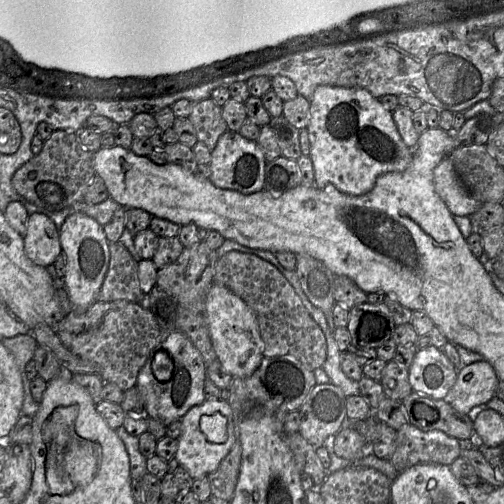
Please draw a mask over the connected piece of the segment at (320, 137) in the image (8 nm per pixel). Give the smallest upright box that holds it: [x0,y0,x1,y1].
[306,86,413,195]

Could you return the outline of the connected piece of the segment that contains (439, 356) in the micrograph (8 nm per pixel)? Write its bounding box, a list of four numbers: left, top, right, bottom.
[408,345,458,400]

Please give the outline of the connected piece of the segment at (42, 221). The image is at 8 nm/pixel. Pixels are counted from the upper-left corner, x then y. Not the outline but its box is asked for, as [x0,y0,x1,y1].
[23,212,62,271]

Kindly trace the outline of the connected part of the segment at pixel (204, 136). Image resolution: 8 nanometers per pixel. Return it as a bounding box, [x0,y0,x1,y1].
[188,98,227,151]

